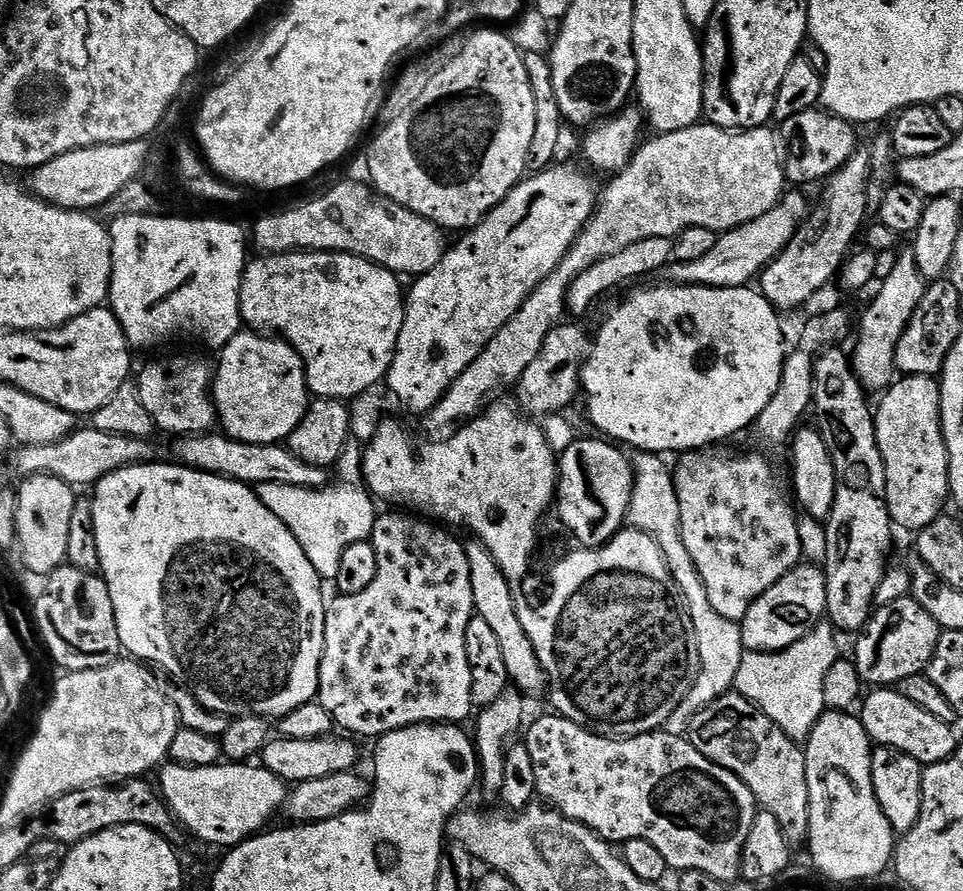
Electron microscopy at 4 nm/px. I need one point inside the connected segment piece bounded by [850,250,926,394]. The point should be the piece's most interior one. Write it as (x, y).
(886, 319)

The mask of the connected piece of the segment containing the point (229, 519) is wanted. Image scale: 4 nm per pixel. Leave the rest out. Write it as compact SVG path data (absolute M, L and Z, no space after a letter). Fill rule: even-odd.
M175 462L160 463L135 464L129 468L114 470L114 474L106 474L97 482L94 486L96 496L91 497L100 559L99 575L103 576L110 590L110 602L114 602L121 649L137 661L165 668L192 691L194 698L198 698L202 706L229 718L281 718L302 705L315 701L320 690L320 667L324 653L326 595L324 596L325 585L318 570L314 570L310 558L306 558L306 550L302 550L298 538L290 534L286 525L260 501L259 495L249 485L230 480L226 476L216 476L213 472L186 468Z

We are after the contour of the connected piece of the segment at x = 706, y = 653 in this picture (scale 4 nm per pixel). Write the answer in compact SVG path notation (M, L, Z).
M642 452L635 457L636 481L632 487L632 501L628 507L627 523L637 528L639 532L650 534L656 539L670 566L672 577L678 582L680 595L688 605L690 618L694 622L694 632L698 638L700 669L686 698L678 702L678 710L670 714L670 718L663 726L663 731L669 732L672 736L687 737L688 727L691 726L697 714L706 706L710 706L710 702L733 691L738 678L738 666L742 662L746 649L742 642L739 623L723 616L710 602L710 594L704 579L700 577L696 560L690 554L688 547L684 545L674 472L671 467L667 468L664 465L664 460L663 455L654 452Z

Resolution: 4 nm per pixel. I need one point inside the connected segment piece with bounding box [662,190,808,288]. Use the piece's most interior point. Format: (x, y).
(738, 257)

